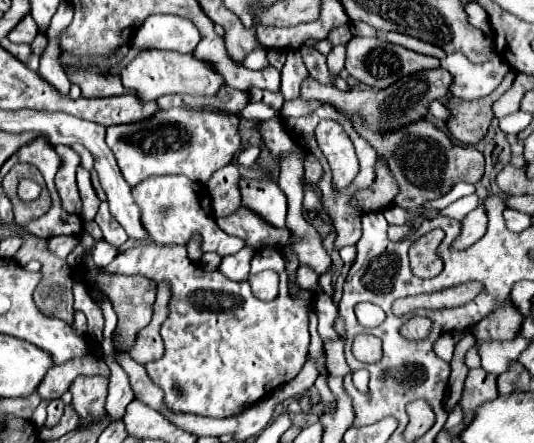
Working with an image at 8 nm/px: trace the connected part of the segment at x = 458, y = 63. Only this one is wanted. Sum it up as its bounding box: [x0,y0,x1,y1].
[441,53,509,101]

